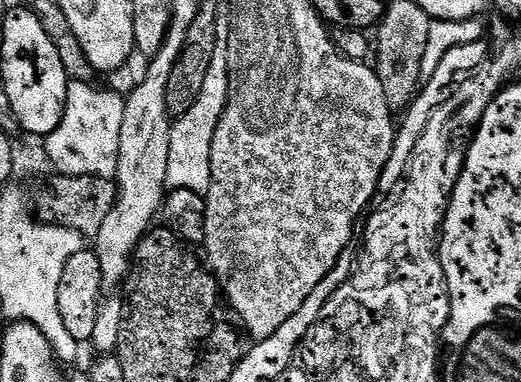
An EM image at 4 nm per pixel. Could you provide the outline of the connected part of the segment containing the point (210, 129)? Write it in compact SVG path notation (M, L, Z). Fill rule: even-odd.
M220 68L207 72L203 92L191 103L191 108L172 127L171 152L167 162L167 187L169 190L194 190L205 194L213 185L213 141L217 135L218 121L231 102L229 74Z

